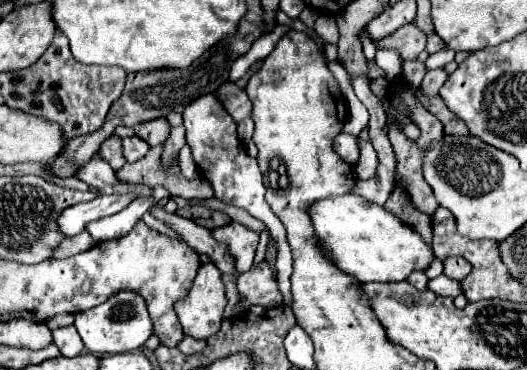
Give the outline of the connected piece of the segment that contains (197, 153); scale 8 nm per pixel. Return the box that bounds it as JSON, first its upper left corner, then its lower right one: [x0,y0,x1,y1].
[183,94,293,306]

